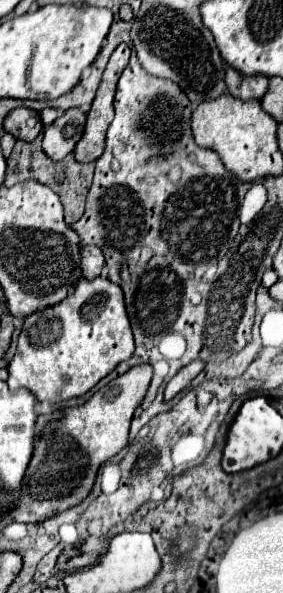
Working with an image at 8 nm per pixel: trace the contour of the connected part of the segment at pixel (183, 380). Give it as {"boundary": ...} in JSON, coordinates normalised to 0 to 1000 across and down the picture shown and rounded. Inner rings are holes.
{"boundary":[[[693,605],[693,609],[678,609],[678,612],[664,612],[657,619],[643,619],[601,642],[594,642],[594,649],[587,649],[587,659],[580,659],[580,673],[587,676],[601,676],[608,669],[622,669],[650,653],[664,653],[671,649],[671,642],[721,622],[721,609],[707,609],[707,605]]]}

